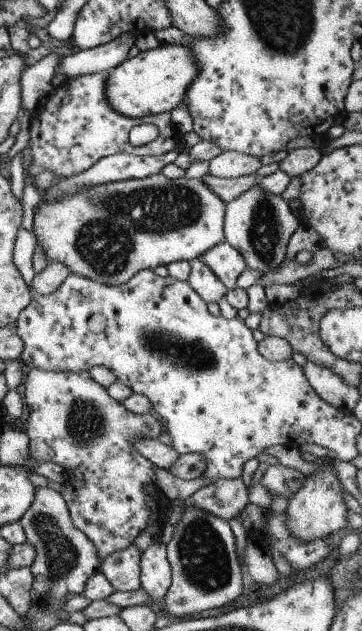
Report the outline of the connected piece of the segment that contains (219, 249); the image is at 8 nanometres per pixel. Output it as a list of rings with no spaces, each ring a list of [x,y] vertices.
[[[220,242],[207,252],[204,252],[203,260],[212,273],[231,290],[236,288],[236,281],[247,268],[246,262],[239,251],[236,251],[228,242]]]

